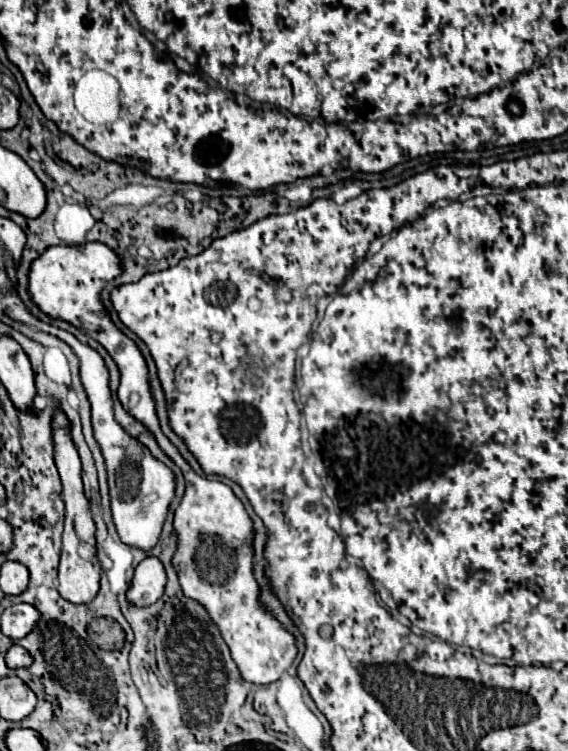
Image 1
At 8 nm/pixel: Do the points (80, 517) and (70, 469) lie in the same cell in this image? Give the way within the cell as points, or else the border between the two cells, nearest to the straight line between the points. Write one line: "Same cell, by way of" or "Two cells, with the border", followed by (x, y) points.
Same cell, by way of (75, 493)

